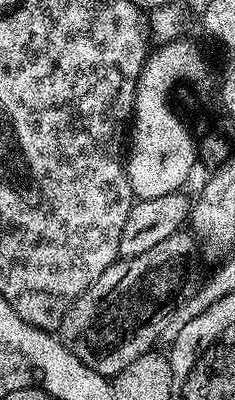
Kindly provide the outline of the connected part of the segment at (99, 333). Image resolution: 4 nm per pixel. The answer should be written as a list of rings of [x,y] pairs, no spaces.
[[[180,230],[145,250],[145,254],[120,258],[110,264],[105,274],[69,306],[61,329],[63,345],[82,364],[108,378],[125,370],[141,354],[152,351],[158,345],[155,343],[159,335],[168,331],[173,310],[181,300],[179,291],[190,294],[197,287],[197,280],[183,276],[183,272],[195,268],[191,257],[195,244],[197,248],[194,235]]]

